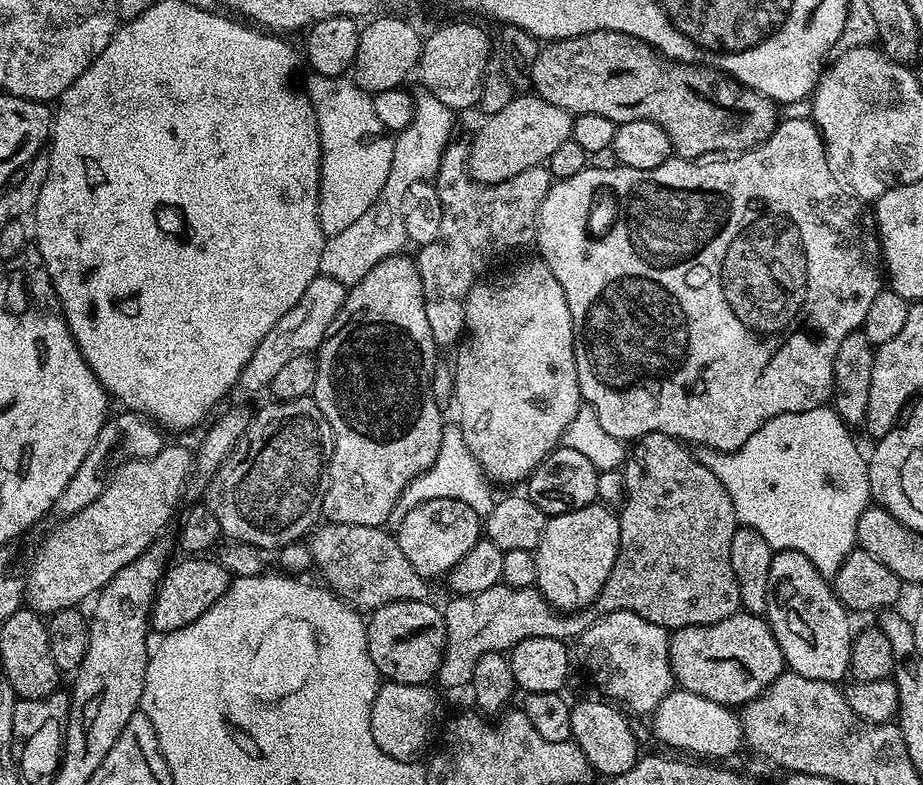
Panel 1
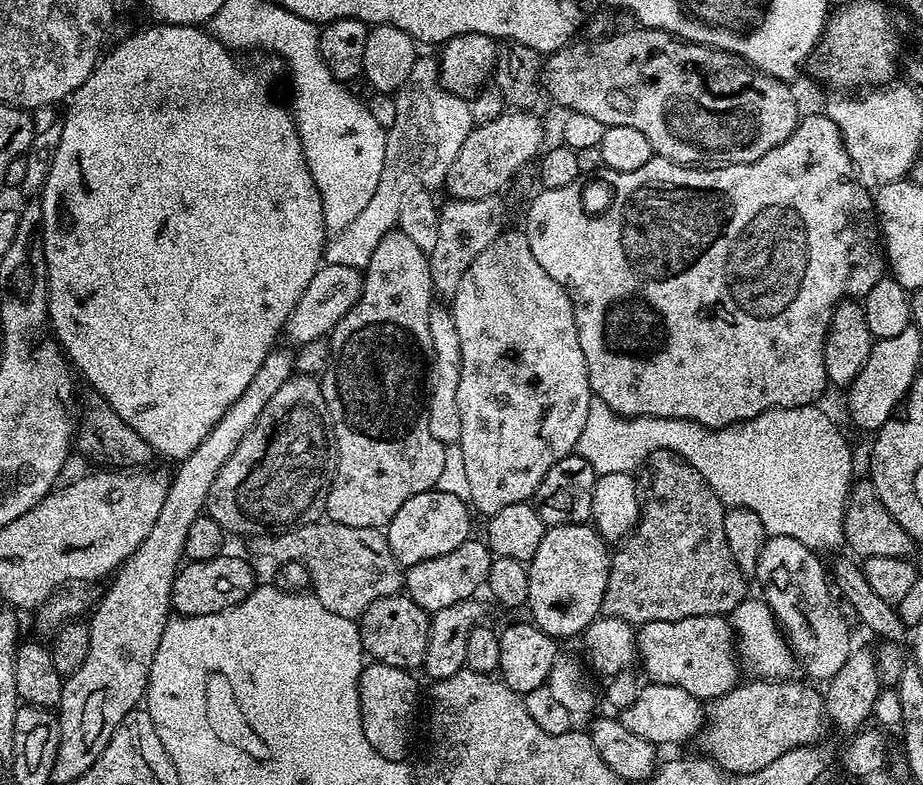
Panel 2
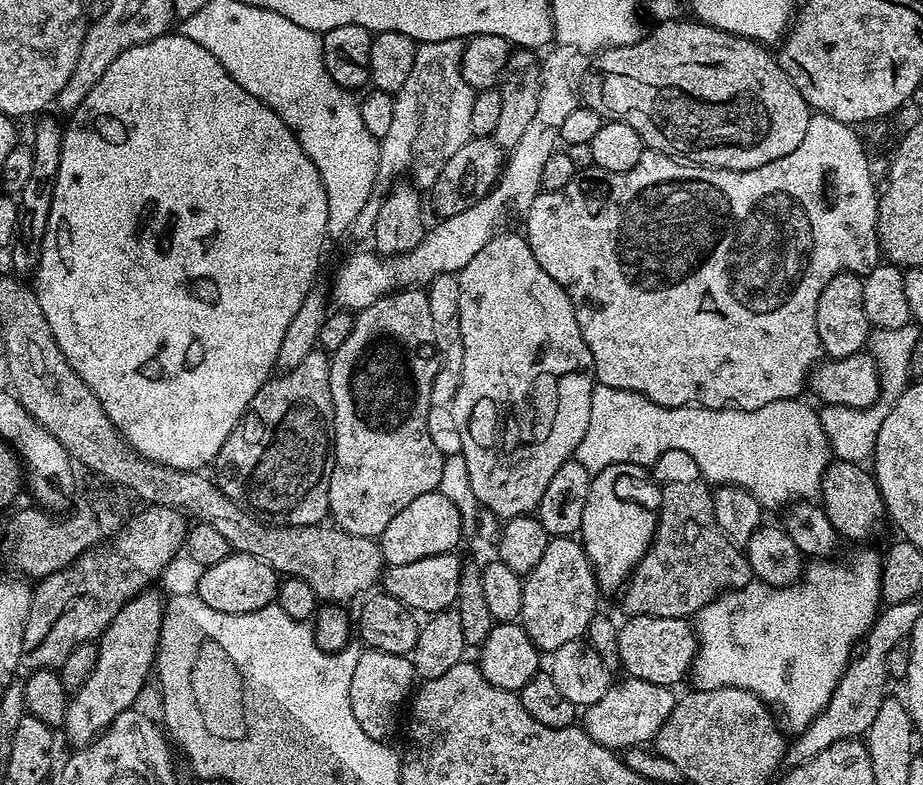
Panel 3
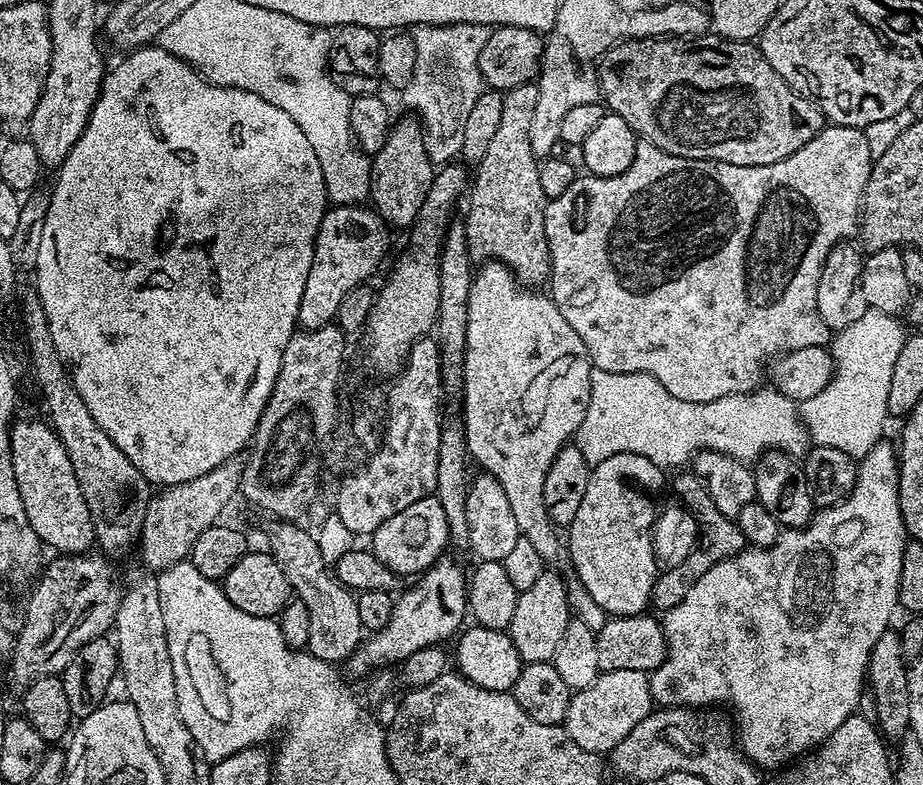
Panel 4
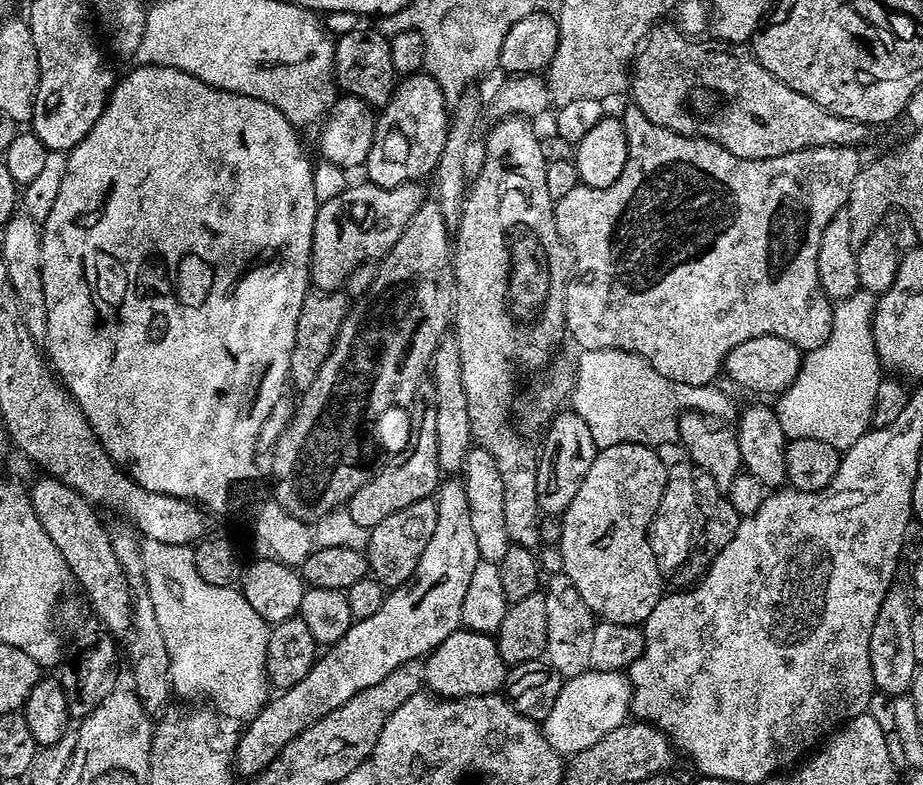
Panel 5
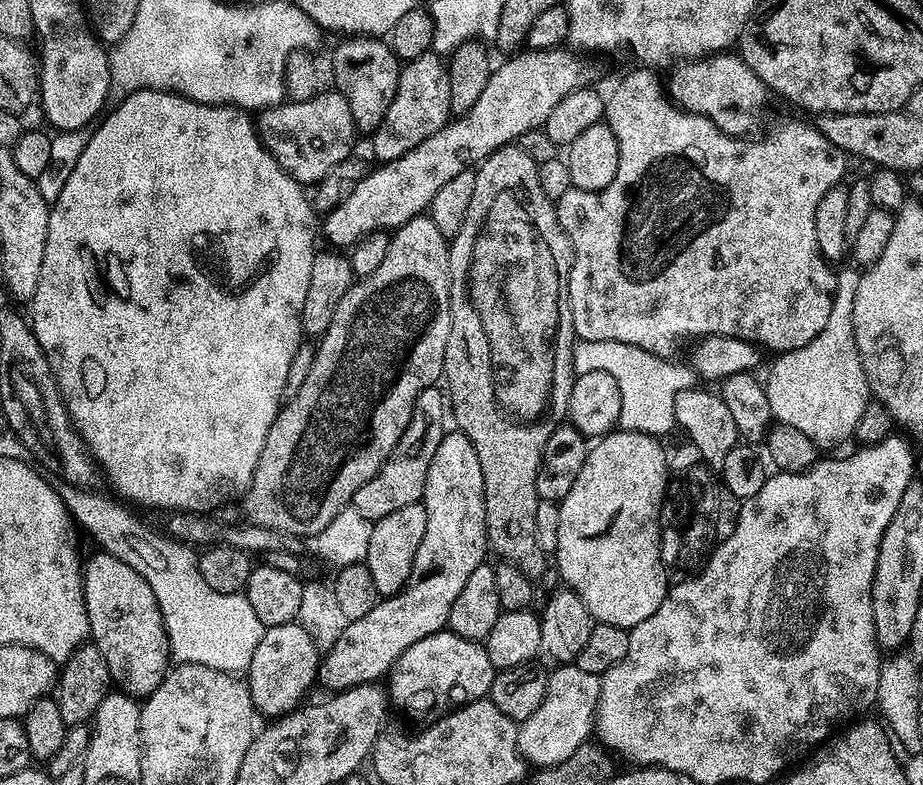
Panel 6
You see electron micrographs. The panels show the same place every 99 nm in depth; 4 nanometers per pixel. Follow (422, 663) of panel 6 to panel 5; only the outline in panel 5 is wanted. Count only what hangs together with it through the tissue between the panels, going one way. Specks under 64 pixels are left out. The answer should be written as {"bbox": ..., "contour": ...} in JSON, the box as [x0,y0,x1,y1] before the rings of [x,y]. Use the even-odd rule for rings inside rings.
{"bbox":[423,630,506,698],"contour":[[[458,630],[450,634],[446,642],[428,653],[423,666],[427,687],[440,698],[491,696],[504,687],[506,665],[495,639],[486,632]]]}

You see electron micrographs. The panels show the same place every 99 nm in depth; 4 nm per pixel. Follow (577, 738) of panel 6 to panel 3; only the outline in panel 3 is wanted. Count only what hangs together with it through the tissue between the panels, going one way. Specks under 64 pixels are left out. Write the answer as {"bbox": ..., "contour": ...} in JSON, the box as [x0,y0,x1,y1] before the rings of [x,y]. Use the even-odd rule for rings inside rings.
{"bbox":[582,678,678,750],"contour":[[[624,678],[621,684],[608,687],[600,701],[583,709],[582,727],[594,743],[613,750],[647,745],[655,741],[656,731],[674,710],[678,696],[672,692],[675,691],[667,684]]]}

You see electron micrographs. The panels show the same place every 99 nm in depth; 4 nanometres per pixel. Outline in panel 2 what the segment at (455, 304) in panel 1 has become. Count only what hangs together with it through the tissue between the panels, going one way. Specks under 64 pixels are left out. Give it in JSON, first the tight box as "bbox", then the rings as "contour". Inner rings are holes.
{"bbox":[428,199,505,298],"contour":[[[499,199],[487,200],[454,200],[439,209],[440,225],[438,226],[438,242],[435,243],[428,258],[432,287],[437,297],[451,298],[458,290],[458,282],[462,282],[462,274],[466,274],[466,266],[494,242],[500,233],[505,231],[504,216],[500,213]]]}

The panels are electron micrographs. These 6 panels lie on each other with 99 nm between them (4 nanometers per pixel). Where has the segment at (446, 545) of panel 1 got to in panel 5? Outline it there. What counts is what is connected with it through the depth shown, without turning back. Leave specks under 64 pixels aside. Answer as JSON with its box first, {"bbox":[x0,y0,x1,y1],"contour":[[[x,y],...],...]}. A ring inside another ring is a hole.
{"bbox":[366,498,438,590],"contour":[[[432,498],[410,502],[410,506],[402,506],[402,510],[394,510],[394,514],[382,518],[382,522],[378,522],[378,526],[371,528],[368,534],[366,555],[371,579],[377,580],[388,590],[408,583],[416,573],[422,550],[426,550],[434,534],[434,522],[438,522],[438,510]]]}

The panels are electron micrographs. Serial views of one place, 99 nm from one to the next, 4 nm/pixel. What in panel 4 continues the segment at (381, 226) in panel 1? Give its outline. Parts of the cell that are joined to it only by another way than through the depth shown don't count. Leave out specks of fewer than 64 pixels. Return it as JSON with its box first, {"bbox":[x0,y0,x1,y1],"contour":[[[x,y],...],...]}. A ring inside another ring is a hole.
{"bbox":[402,23,489,166],"contour":[[[476,23],[413,25],[410,30],[417,61],[402,96],[405,104],[417,113],[414,114],[420,125],[423,145],[433,165],[443,166],[460,156],[463,127],[484,91],[478,58],[489,31],[487,25]]]}

